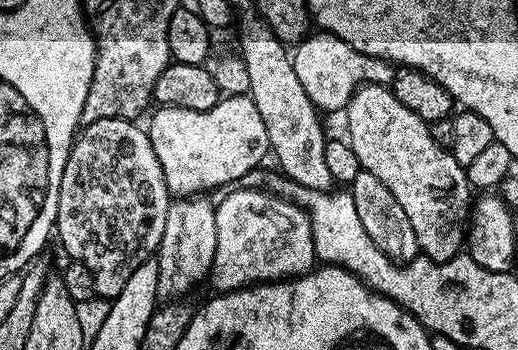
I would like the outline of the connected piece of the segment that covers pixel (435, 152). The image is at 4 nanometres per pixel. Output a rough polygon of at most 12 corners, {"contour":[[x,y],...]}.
{"contour":[[359,85],[346,133],[421,256],[463,252],[466,170],[393,88]]}

